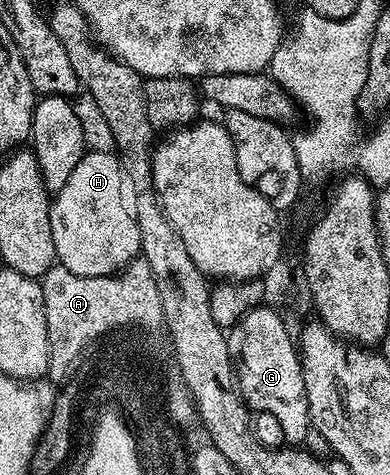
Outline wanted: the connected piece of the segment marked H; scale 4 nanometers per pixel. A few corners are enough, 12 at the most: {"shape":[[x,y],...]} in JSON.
{"shape":[[86,152],[52,198],[56,260],[74,275],[140,254],[135,186]]}

